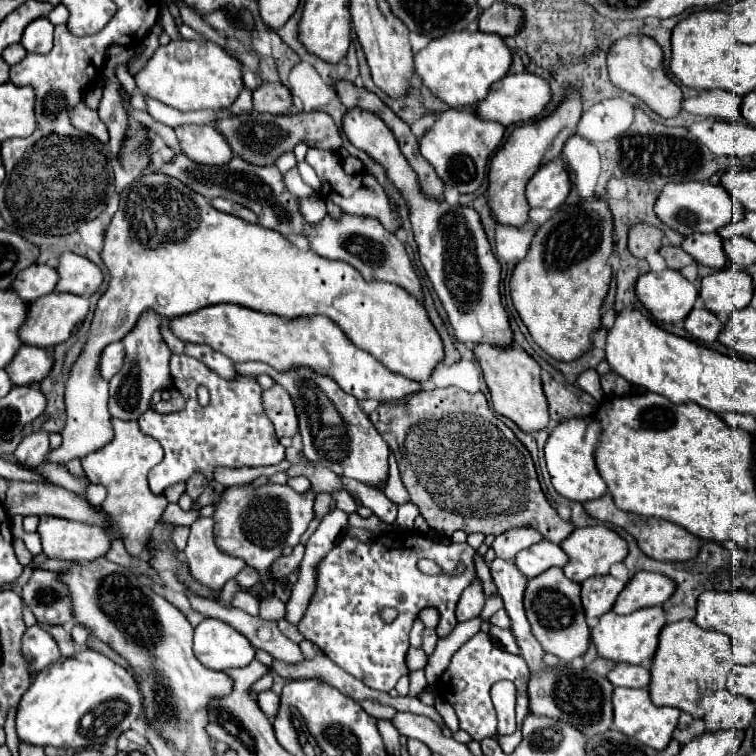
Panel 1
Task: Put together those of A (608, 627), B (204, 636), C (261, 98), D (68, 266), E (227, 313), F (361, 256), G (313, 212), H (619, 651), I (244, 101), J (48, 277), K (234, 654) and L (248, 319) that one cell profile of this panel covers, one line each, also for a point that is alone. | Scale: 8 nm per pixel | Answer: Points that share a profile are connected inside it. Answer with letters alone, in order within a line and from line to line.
A H
B K
C
D
E L
F
G
I
J

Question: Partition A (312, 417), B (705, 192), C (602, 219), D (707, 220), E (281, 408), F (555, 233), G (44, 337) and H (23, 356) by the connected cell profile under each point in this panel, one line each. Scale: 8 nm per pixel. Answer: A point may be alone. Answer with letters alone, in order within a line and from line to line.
A
B D
C F
E
G
H

